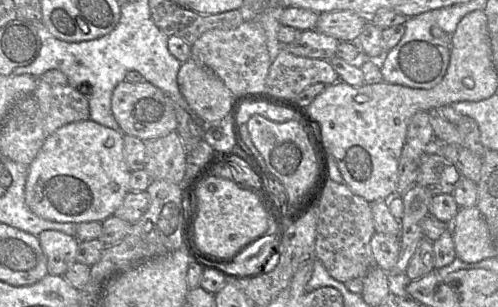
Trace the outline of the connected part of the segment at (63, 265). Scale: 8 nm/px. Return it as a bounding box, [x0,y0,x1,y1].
[37,230,78,276]

